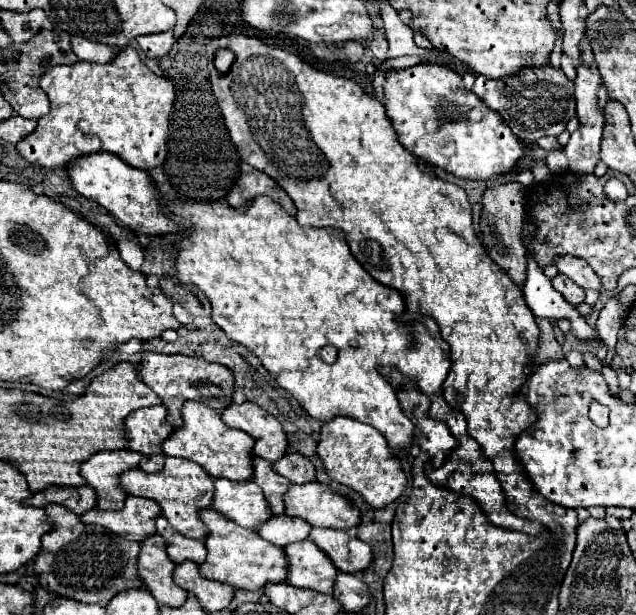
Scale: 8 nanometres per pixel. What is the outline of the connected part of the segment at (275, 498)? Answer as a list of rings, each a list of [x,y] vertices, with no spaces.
[[[253,458],[253,466],[255,466],[255,478],[253,482],[263,488],[263,492],[267,494],[267,500],[271,502],[271,508],[275,510],[275,514],[285,514],[285,502],[283,496],[289,490],[291,482],[287,478],[283,478],[281,474],[277,474],[271,466],[271,462],[263,460],[263,458]]]

